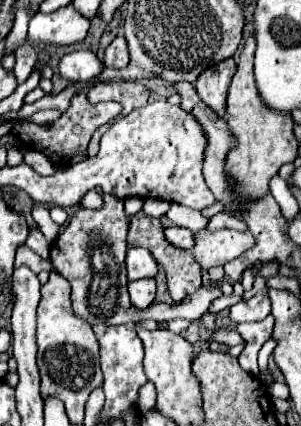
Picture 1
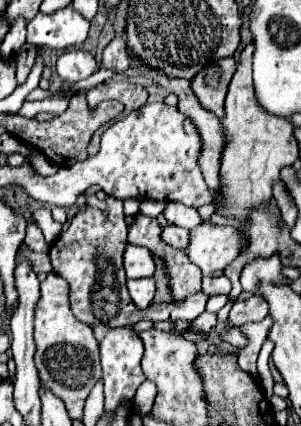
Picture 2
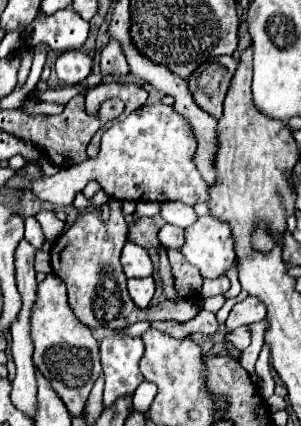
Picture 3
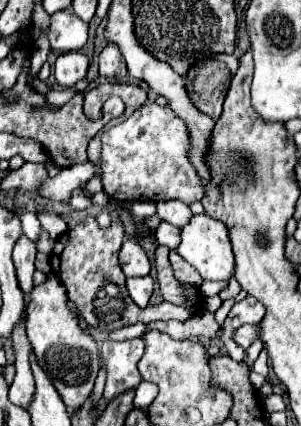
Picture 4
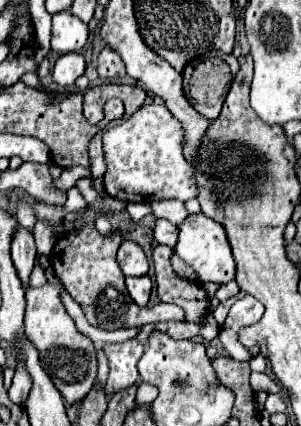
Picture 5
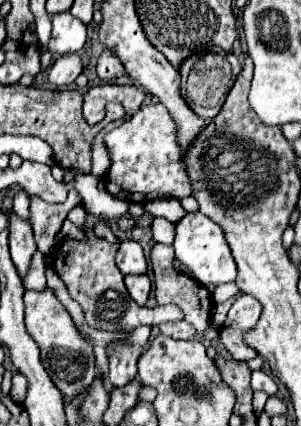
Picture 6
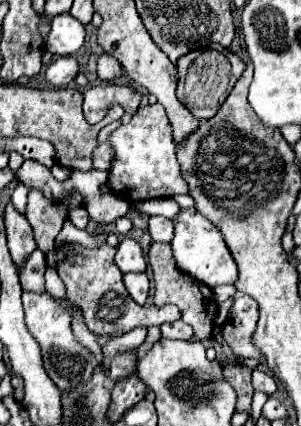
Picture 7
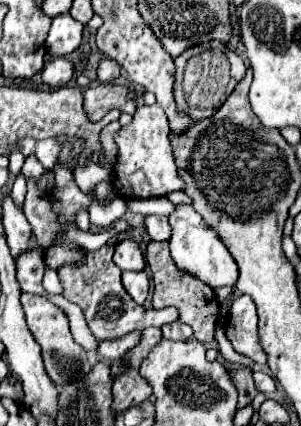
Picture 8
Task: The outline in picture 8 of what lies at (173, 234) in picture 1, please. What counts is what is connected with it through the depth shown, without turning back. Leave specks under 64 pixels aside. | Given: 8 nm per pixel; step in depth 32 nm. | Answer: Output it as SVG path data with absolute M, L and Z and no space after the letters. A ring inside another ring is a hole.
M148 216L146 218L146 230L152 240L156 242L168 242L172 236L172 228L166 216Z

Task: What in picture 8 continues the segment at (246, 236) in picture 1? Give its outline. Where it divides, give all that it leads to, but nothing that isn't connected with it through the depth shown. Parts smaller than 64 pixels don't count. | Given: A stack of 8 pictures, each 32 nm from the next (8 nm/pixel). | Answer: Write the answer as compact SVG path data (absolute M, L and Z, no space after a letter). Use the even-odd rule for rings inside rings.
M176 206L176 212L170 216L170 224L172 224L170 252L180 270L206 282L210 288L236 284L238 266L236 266L234 258L230 256L230 252L224 246L224 242L220 240L220 236L216 236L216 230L212 232L212 228L204 222L204 218L192 206Z

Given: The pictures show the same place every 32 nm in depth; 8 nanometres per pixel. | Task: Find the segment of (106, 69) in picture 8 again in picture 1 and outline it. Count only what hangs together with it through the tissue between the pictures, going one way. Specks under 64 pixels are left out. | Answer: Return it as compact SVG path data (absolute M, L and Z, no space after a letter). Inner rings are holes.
M118 34L112 44L106 48L106 56L104 56L104 64L108 68L126 68L128 66L128 44L126 38L122 34Z

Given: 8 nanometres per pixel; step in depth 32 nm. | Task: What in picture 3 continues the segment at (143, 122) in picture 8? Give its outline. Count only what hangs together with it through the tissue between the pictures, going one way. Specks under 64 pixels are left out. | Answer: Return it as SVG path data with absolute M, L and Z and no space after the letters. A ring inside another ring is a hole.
M162 102L144 104L102 134L102 146L96 158L60 168L54 176L48 178L34 178L28 190L42 202L50 202L54 206L70 206L74 196L82 192L88 182L98 182L110 198L122 202L178 200L194 206L198 202L208 202L208 184L204 184L194 164L194 152L196 138L184 116Z

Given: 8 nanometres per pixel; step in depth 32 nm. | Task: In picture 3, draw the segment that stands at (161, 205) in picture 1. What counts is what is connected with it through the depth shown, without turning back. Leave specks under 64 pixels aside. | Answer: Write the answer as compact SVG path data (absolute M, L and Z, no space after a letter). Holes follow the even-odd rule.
M138 202L134 218L140 218L140 216L150 216L152 218L158 212L160 212L160 202Z

